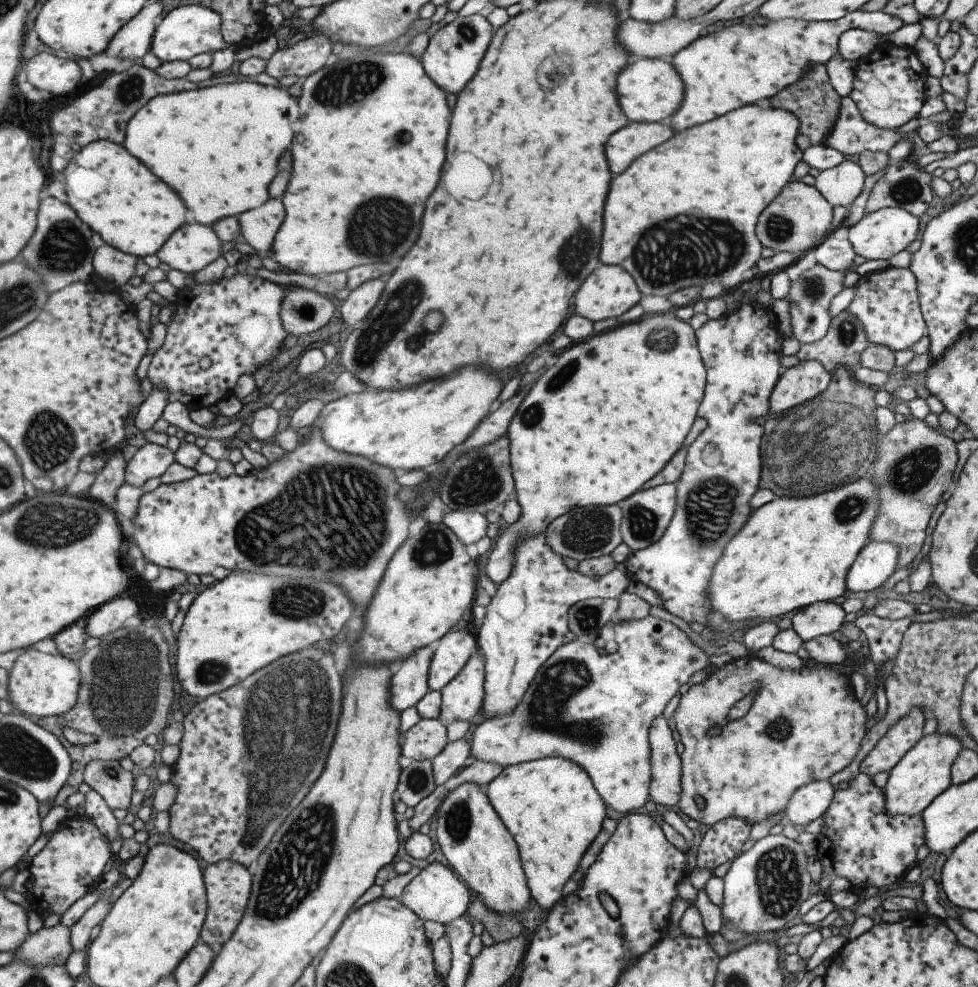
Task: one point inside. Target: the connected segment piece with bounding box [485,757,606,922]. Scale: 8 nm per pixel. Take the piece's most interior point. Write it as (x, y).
(549, 806)

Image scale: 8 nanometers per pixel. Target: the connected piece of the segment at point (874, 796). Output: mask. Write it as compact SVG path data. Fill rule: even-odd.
M857 774L857 778L849 780L847 788L840 790L835 788L831 806L823 812L820 819L823 820L823 828L816 835L817 852L815 859L821 864L821 878L811 883L810 895L823 893L828 896L831 892L841 890L857 891L865 886L881 888L899 882L909 868L916 864L916 852L923 843L923 826L921 826L920 814L915 816L889 816L883 808L883 792L873 786L871 777L865 774Z

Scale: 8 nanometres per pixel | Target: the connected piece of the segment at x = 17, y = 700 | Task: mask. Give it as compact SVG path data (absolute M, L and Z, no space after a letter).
M26 652L15 662L9 678L9 701L12 706L40 719L62 716L77 707L83 683L80 666L64 655Z

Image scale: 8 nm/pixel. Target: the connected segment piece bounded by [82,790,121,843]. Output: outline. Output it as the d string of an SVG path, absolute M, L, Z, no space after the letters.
M93 790L84 796L82 805L84 814L89 820L109 838L109 843L115 842L119 836L119 820L115 820L112 811L107 807L101 796Z

